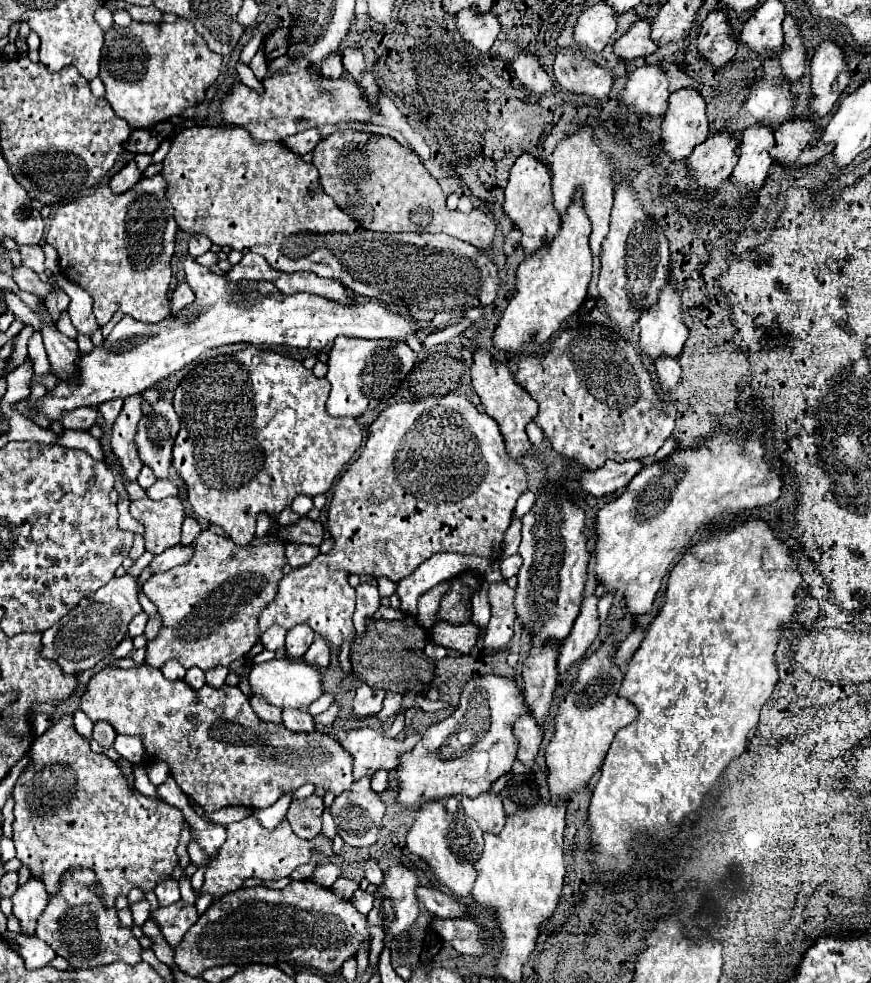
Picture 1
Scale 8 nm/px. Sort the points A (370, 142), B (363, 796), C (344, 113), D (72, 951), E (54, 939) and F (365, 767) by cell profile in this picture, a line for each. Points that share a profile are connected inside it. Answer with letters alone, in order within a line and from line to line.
A
B
C
D E
F

